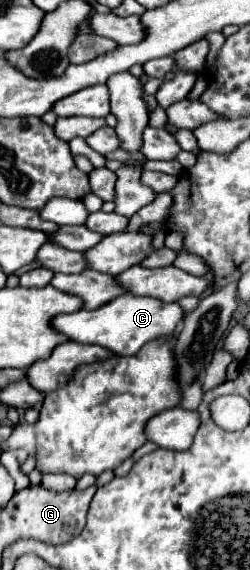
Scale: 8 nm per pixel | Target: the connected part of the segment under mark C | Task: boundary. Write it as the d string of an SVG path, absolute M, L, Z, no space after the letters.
M124 293L92 311L80 309L76 313L56 315L52 319L52 329L78 343L94 343L116 355L134 355L146 341L172 335L182 315L184 311L178 303L162 303L154 297L132 297L130 293Z

